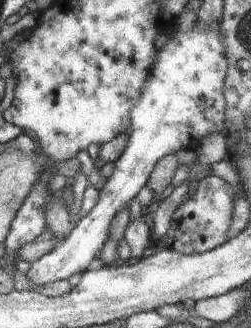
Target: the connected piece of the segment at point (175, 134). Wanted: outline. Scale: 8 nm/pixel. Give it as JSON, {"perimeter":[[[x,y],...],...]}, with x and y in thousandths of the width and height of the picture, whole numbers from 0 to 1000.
{"perimeter":[[[781,67],[757,91],[697,79],[681,122],[629,152],[562,299],[514,341],[522,390],[506,445],[454,494],[450,530],[394,582],[394,610],[351,649],[323,655],[283,713],[243,744],[127,799],[100,835],[124,866],[179,872],[367,820],[390,796],[378,780],[434,720],[442,671],[578,567],[633,485],[713,457],[781,454],[841,402],[896,405],[900,305],[888,268],[904,174],[888,110],[873,88],[785,76]]]}

